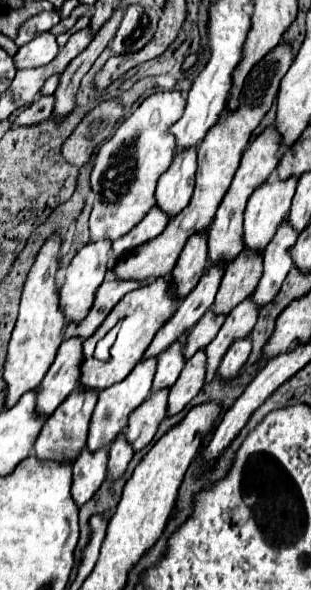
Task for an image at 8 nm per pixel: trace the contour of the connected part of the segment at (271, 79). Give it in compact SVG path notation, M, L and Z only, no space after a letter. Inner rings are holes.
M281 40L251 72L249 76L245 78L245 84L243 84L243 90L239 94L239 108L235 110L229 110L229 108L223 108L217 124L205 134L203 142L199 144L199 168L197 168L197 184L195 184L195 192L193 192L193 198L189 202L189 206L185 210L181 210L177 216L173 216L167 224L167 228L157 236L153 238L151 242L143 242L135 252L131 252L129 256L125 256L123 260L117 262L117 266L109 272L109 278L111 280L105 280L97 292L95 292L95 302L93 306L89 308L87 316L81 320L81 322L69 322L65 326L65 332L63 334L69 334L71 336L79 336L81 332L81 338L89 338L97 328L99 324L107 318L107 314L113 310L113 306L131 290L139 288L143 280L155 280L159 276L167 276L171 274L177 258L179 258L179 252L183 250L187 238L193 234L193 232L203 232L209 228L213 216L215 216L215 210L221 202L221 198L225 196L231 180L233 180L233 174L235 170L239 168L239 158L245 150L245 146L249 144L251 140L251 134L253 130L259 126L261 118L269 112L271 104L275 102L277 98L277 92L279 92L279 84L281 80L285 78L289 66L293 64L293 44L287 42L287 40Z

